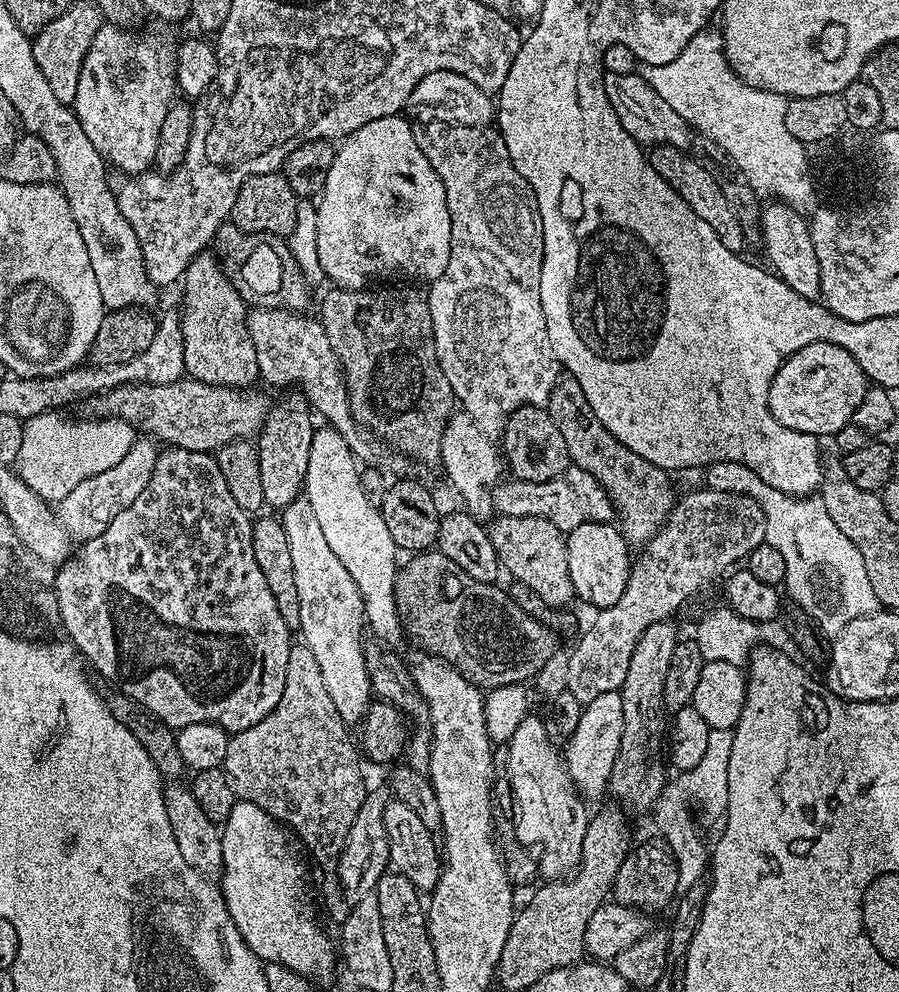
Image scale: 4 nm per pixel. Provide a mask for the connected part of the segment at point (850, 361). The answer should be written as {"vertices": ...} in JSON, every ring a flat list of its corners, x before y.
{"vertices":[[814,342,810,346,802,346,802,350,785,360,778,374,774,374,768,399,770,414,774,414,774,418,782,426,790,426,790,430,798,430,802,434,810,434,817,438,832,438,838,430,842,430,842,426,852,423,854,410,858,410,869,387,868,377,864,375,862,366,858,366,850,350,842,350,842,346,830,342]]}

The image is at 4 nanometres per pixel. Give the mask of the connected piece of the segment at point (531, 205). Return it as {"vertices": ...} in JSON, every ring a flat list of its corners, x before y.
{"vertices":[[425,120,419,126,413,127,414,142,426,158,430,158,430,166,442,178,442,186,446,186,446,206,450,210,450,262,446,270,438,279,431,281,427,289,426,299,430,306,430,318,434,330,434,342,438,362,442,366,442,374,446,374,446,382,450,382,450,390,456,396,459,407,478,422,478,426,489,434,503,433,504,424,514,410,524,404,539,405,547,402,554,390,557,380,562,375,562,365,554,354,554,346,550,342,550,334,546,330,546,314,542,314,542,298,540,297,540,283,542,282,542,262,544,261,544,235,542,234,542,218,538,210,536,195,531,186,514,170,514,162,510,162,510,150,506,150,506,142,495,127,485,126,475,128,465,124,451,124,437,120]]}

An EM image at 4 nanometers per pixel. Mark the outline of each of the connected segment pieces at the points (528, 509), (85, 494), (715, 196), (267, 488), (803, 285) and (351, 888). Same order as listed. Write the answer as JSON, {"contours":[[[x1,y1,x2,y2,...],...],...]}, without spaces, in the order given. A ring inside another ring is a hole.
{"contours":[[[569,466,558,478,550,482,526,482,515,478,505,479,496,485,496,511,500,516,537,516,554,522,565,534,592,520,607,524,613,519,614,509,608,491,586,470]],[[137,438,118,466,110,466,110,470,102,470,102,474,94,474,78,482,78,486,74,486,66,498,59,500,60,521,73,541,98,538,98,534,102,534,102,530,106,530,106,526,110,526,110,522,114,522,114,518,118,518,118,514,122,514,122,510,126,510,126,506,130,506,130,502,134,502,142,490,146,490,146,482,150,482,150,474,154,474,156,459,160,454,161,449,155,439]],[[657,144,651,149,650,159,654,170,658,170,658,174,662,174,662,178,666,178,668,185,683,198,686,206,690,206,690,210,694,210,694,214,698,214,698,218,702,218,702,222,708,223,714,229,714,234,718,234,718,238,722,238,726,250,740,252,746,244,742,226,738,222,730,202,726,202,726,194,722,194,722,190,718,190,718,182,713,169,699,164,694,157,687,156,688,154,685,149,675,148,673,144]],[[295,395,286,397,277,408,275,405,269,411,255,441,258,470,262,473,262,494,269,509,283,510,297,500,306,478,306,462,310,462,310,446,314,431,313,413,303,395]],[[768,202,763,205,760,214,762,249,768,255,767,263,771,271,780,277,790,290,798,290,802,298,819,301,820,267,818,257,814,254,814,242,810,242,809,221,799,216,793,208,779,202],[772,263,772,264,771,264]],[[369,789,365,793,362,807,358,809,354,823,350,825,350,834,346,836,340,865,336,871,340,875,340,888,344,891,345,901,355,902,358,898,375,892,376,884,389,871,392,858,388,841,389,821,385,820,384,815,390,796,387,791,384,792]]]}

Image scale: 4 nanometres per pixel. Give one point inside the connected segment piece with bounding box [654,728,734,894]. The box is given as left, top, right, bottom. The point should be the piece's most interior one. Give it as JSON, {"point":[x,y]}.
{"point":[706,785]}

